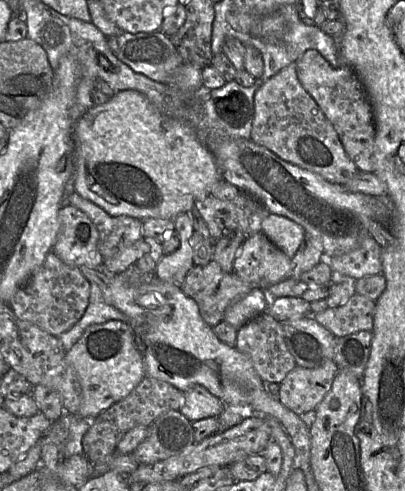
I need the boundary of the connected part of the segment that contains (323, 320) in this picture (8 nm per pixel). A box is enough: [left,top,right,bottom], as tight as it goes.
[306,293,376,338]

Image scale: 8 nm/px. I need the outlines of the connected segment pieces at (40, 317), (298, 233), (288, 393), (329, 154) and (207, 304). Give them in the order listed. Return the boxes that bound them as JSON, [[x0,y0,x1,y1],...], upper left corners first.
[[8,250,90,337],[261,214,305,258],[279,359,338,416],[250,62,358,185],[179,259,259,327]]

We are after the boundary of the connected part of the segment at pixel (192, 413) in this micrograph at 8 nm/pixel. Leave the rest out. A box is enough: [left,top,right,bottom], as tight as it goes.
[179,385,225,422]

